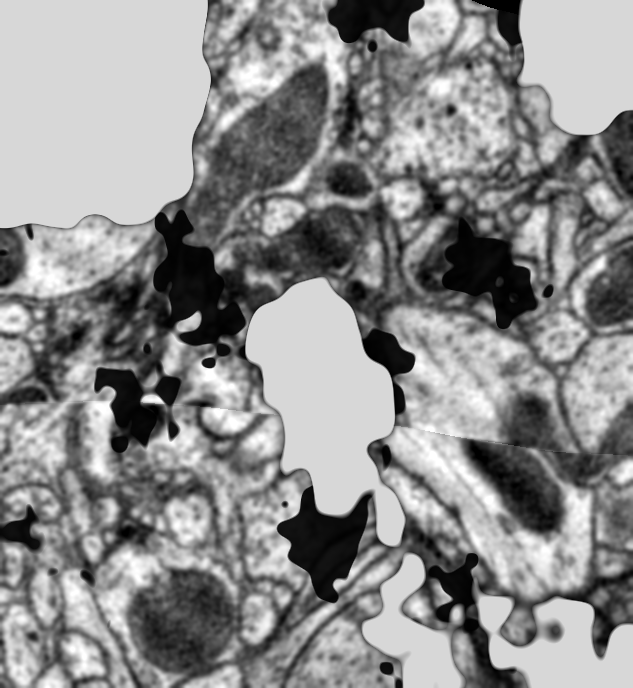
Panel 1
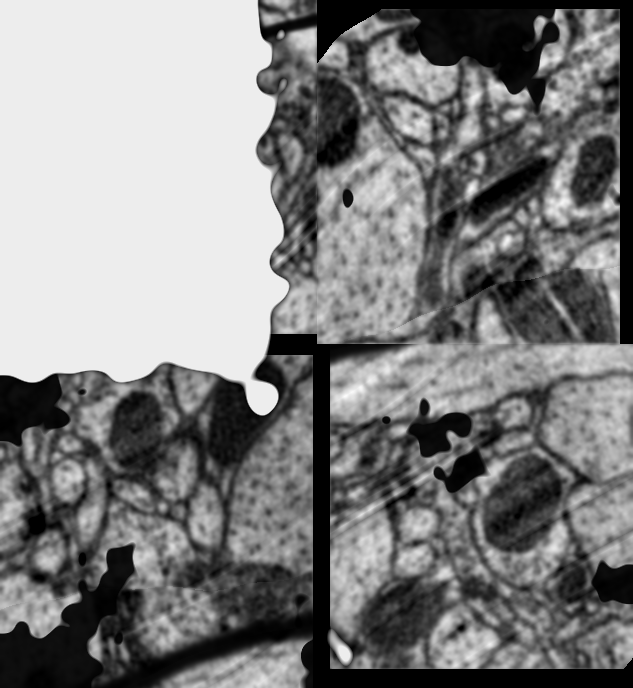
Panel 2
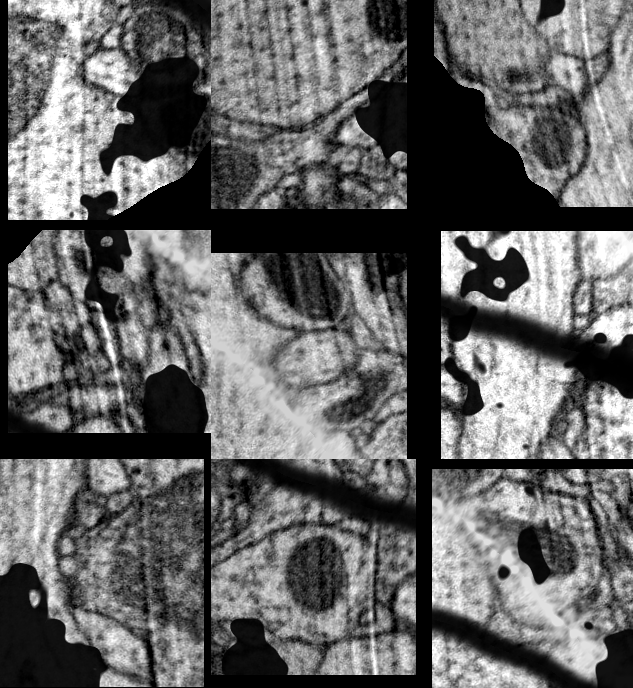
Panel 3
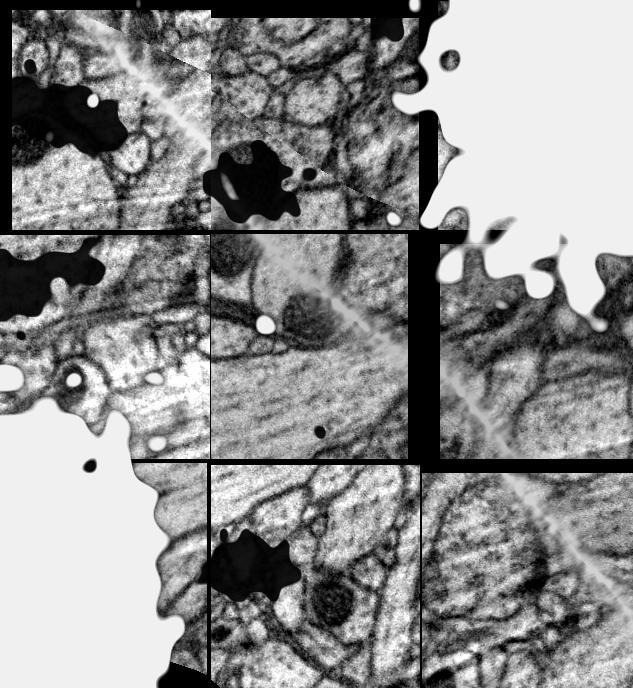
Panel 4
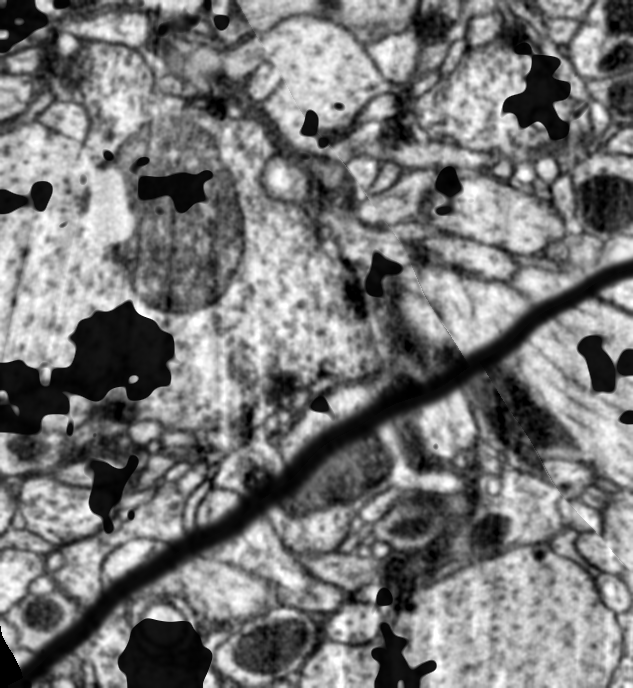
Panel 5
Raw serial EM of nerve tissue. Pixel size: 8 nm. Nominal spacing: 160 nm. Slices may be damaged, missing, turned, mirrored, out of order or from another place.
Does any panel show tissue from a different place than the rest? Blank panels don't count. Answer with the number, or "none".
none

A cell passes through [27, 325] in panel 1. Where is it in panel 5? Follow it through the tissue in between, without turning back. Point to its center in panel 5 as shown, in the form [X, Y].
[356, 623]

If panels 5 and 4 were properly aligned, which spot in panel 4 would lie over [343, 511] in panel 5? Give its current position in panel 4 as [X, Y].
[212, 209]

